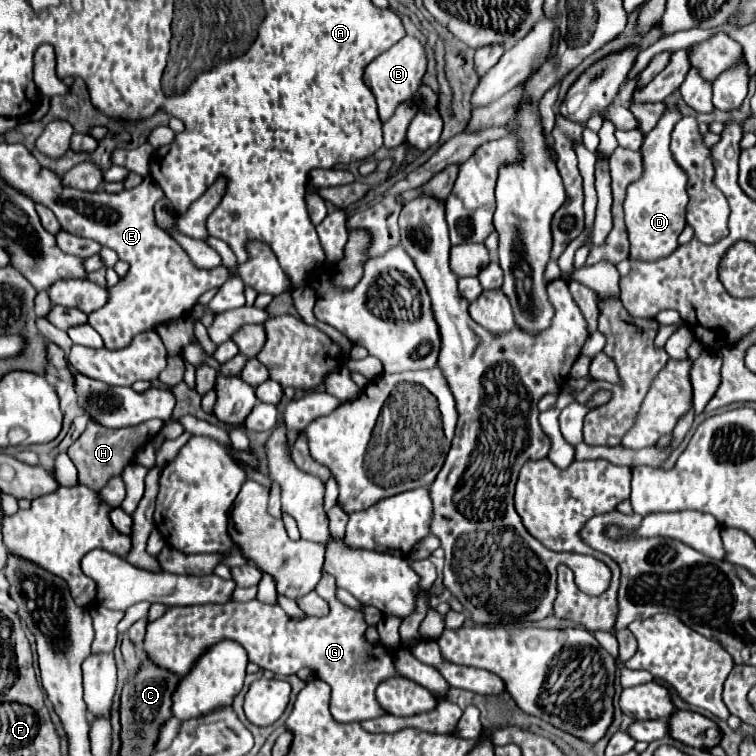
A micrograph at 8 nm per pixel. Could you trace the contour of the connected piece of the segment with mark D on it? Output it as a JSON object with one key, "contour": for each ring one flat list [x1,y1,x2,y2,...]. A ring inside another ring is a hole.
{"contour":[[667,102,665,114,657,122,657,126,645,136,641,154,645,162,645,174,641,180,631,182,627,188,625,198,625,224,629,232,629,258,639,260,657,260,663,256,669,256,677,248,677,238,683,232,685,226,685,212,689,204,687,196,687,184,689,176,687,172,675,162,671,153,671,133,673,126,679,122,681,110,675,102]]}

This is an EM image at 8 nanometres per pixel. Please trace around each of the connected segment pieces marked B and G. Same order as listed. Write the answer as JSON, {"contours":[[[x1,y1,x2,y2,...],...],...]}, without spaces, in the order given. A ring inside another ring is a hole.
{"contours":[[[405,36,403,40,399,40,393,48,389,48,387,52,383,52,375,62,371,62,367,68,365,68,365,84,371,86,375,98,377,98,377,104,379,104,379,116,381,120,389,120,395,112,395,108,405,102,405,100,411,100,413,94,417,92,417,88,421,86,421,78,425,74,425,68,427,68,427,60,425,60,425,50,423,46,411,38,411,36]],[[323,574,317,584,317,594,331,606,325,618,307,616,303,620,291,620,281,606,269,606,259,600,169,608,161,618,147,624,143,658,163,670,183,676,189,672,195,658,211,644,229,638,239,642,247,650,249,660,259,668,271,670,277,676,286,678,297,674,301,668,309,668,319,680,331,686,331,714,337,722,363,722,385,716,387,712,377,702,375,690,383,680,401,676,393,662,393,650,383,644,367,642,367,622,363,614,335,598,335,580,327,574]]]}

